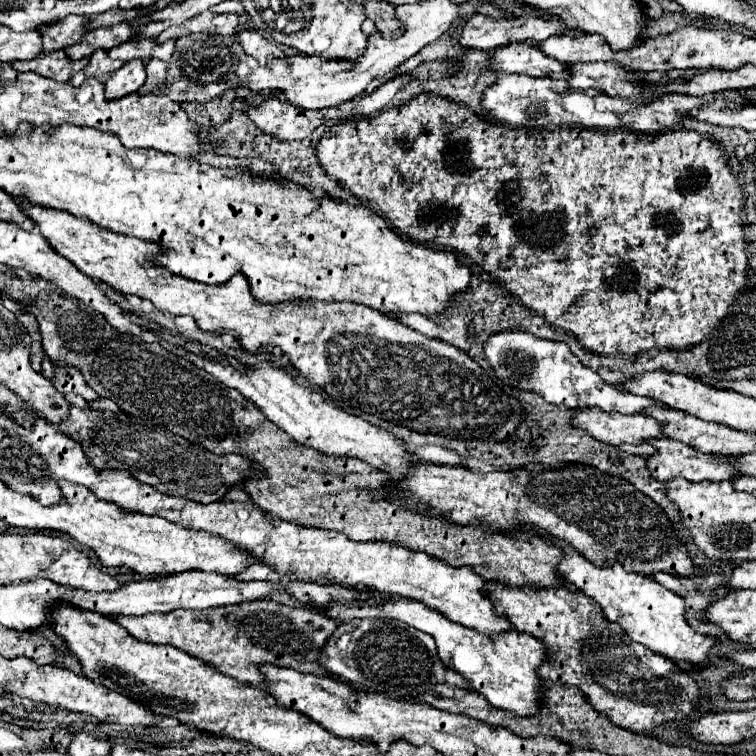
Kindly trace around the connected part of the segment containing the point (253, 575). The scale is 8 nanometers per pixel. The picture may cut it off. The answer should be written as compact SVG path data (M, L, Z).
M254 564L247 568L247 572L241 572L239 576L235 576L241 581L267 581L282 583L283 576L277 574L275 570L271 570L268 566L262 564Z

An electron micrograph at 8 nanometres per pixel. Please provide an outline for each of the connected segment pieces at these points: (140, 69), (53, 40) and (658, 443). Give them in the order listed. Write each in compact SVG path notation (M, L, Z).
M131 60L109 76L109 80L105 82L105 96L117 100L119 96L137 92L143 84L145 84L145 64L141 60Z
M67 16L55 24L39 24L35 30L43 36L43 52L55 52L79 42L83 34L87 34L87 18Z
M661 436L661 438L651 440L651 446L655 446L657 452L651 454L649 458L645 458L645 464L647 464L647 470L651 472L651 476L659 482L665 482L665 480L671 480L671 478L677 478L677 476L681 476L689 482L703 482L703 480L719 482L719 480L733 480L735 476L739 476L739 470L735 470L727 460L707 456L703 452L695 452L695 448L691 448L683 442Z

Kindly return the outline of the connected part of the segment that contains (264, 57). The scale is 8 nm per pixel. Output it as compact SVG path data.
M255 28L241 30L239 32L239 40L241 40L245 52L262 66L267 63L269 56L281 56L283 54L275 44L271 44L269 40L265 40Z

